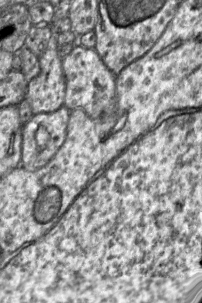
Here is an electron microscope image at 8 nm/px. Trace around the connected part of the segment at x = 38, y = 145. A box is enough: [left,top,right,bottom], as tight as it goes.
[20,102,73,169]

